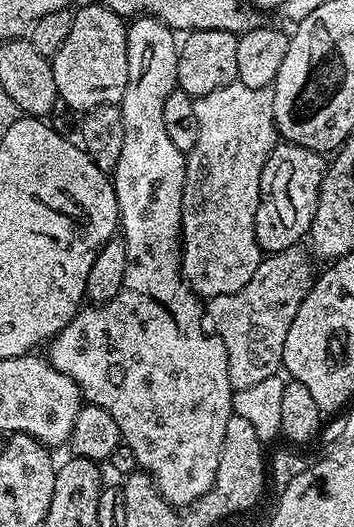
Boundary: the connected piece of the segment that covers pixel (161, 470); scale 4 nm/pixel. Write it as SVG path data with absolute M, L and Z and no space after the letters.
M138 16L128 24L126 94L118 106L122 114L122 126L126 126L126 138L122 141L122 154L118 157L118 166L110 176L120 207L122 239L125 246L128 247L126 278L122 282L122 290L118 290L118 294L114 298L110 298L105 304L81 307L75 318L57 336L47 341L48 356L46 356L46 360L47 363L54 365L59 372L66 374L80 387L83 399L87 403L106 410L106 414L110 414L110 418L114 418L114 422L118 422L120 439L134 452L137 465L152 477L157 490L162 494L162 498L166 498L166 502L170 502L177 509L184 510L201 500L212 489L212 483L218 470L218 462L222 458L222 450L224 449L226 422L230 422L230 418L234 414L232 406L234 389L230 382L230 370L226 362L226 346L222 346L222 342L215 334L209 334L206 331L206 316L202 311L201 297L192 291L192 287L184 281L184 274L180 271L180 223L182 222L182 206L184 205L186 156L185 153L178 150L178 146L174 146L174 142L170 142L170 137L166 134L166 125L162 122L162 109L166 98L178 86L176 75L178 74L179 53L177 33L165 26L161 20L155 20L152 16Z

